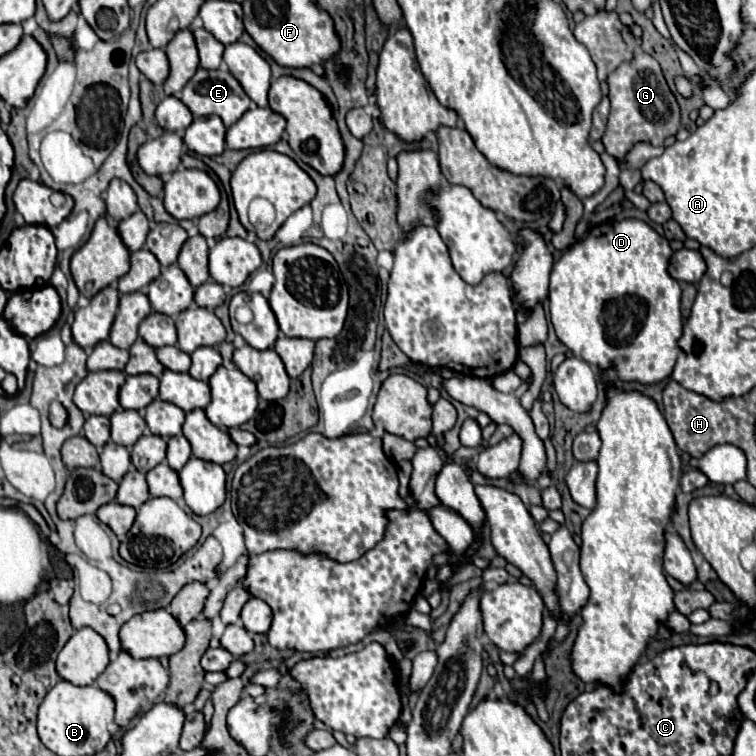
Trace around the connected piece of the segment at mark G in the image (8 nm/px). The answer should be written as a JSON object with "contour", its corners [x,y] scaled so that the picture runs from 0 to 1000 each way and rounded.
{"contour":[[[844,66],[844,71],[812,93],[802,108],[807,116],[807,151],[796,190],[810,209],[825,212],[844,188],[878,193],[878,185],[884,180],[894,180],[894,175],[902,169],[899,140],[878,106],[873,85],[862,74]]]}

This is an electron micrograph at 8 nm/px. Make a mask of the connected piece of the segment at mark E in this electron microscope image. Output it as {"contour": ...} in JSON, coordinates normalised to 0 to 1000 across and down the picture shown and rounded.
{"contour":[[[294,87],[288,93],[270,93],[270,90],[265,90],[251,103],[251,108],[243,114],[243,119],[241,119],[241,135],[251,143],[251,148],[259,156],[288,151],[299,167],[307,167],[331,143],[328,124],[320,119],[317,108],[304,98],[304,93],[299,87]]]}

